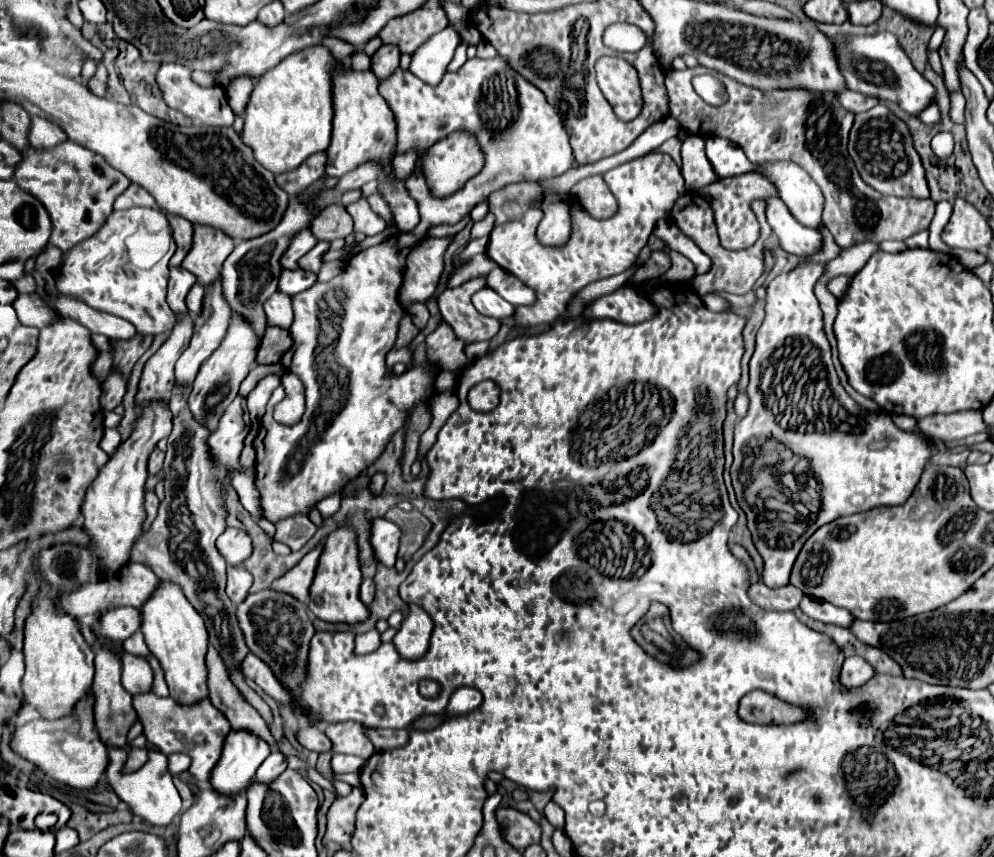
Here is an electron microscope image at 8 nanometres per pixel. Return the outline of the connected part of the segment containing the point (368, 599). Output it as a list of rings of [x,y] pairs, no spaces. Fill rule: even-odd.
[[[363,580],[361,590],[359,590],[361,602],[363,604],[371,604],[373,602],[373,596],[375,596],[375,584],[373,584],[373,580]]]

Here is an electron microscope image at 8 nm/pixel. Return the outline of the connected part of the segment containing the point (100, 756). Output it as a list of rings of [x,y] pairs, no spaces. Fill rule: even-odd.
[[[93,694],[77,704],[75,712],[61,720],[31,720],[25,726],[15,728],[11,738],[11,750],[21,758],[39,766],[51,778],[69,784],[73,788],[93,788],[107,768],[107,746],[99,740],[93,722]]]

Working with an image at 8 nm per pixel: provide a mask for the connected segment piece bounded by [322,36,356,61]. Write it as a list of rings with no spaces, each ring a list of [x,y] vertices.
[[[325,36],[322,40],[322,44],[340,61],[348,61],[350,55],[356,51],[353,45],[338,38],[333,38],[333,36]]]

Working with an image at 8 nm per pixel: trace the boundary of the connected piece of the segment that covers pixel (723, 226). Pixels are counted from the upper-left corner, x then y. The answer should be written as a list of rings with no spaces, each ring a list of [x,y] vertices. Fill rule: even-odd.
[[[747,174],[747,176],[735,176],[735,178],[723,178],[711,186],[705,186],[701,190],[697,190],[701,196],[707,196],[707,200],[711,200],[711,206],[715,210],[715,220],[717,220],[717,228],[719,228],[719,238],[723,248],[727,250],[743,250],[749,248],[751,244],[757,242],[759,238],[759,222],[755,218],[755,214],[749,208],[749,202],[755,198],[767,198],[767,196],[777,196],[775,188],[763,180],[761,176],[755,174]]]

